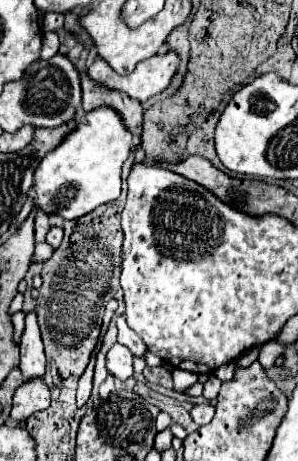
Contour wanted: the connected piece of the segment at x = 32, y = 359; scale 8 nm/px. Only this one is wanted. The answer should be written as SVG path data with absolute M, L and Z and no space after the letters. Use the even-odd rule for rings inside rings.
M28 312L26 314L26 328L24 328L22 342L20 342L20 370L22 370L24 382L34 380L34 378L42 378L44 368L46 368L44 344L40 338L36 314Z

